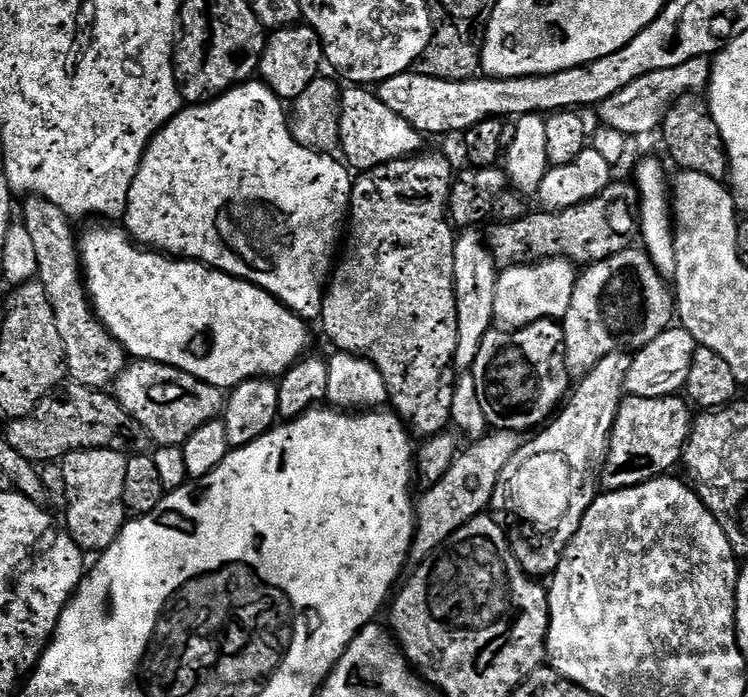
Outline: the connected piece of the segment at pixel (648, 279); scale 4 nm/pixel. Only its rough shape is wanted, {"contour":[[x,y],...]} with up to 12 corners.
{"contour":[[643,247],[579,273],[568,371],[645,348],[676,301]]}

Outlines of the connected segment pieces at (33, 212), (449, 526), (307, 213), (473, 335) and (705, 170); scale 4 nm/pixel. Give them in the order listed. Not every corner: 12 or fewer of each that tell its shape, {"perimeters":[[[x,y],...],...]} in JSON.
{"perimeters":[[[25,195],[22,222],[62,334],[89,388],[130,363],[93,309],[73,221]],[[492,430],[419,497],[411,565],[487,509],[521,437]],[[263,82],[134,174],[139,245],[322,310],[353,173]],[[487,241],[455,246],[456,368],[471,369],[494,326],[500,273]],[[681,96],[664,116],[677,169],[723,181],[728,151],[707,103]]]}

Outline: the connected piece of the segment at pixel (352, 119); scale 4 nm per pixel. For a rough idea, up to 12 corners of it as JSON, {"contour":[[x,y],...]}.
{"contour":[[343,89],[340,148],[363,174],[421,151],[375,91]]}

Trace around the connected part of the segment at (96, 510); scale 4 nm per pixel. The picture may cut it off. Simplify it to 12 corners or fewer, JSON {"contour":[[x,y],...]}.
{"contour":[[79,448],[63,457],[67,531],[104,551],[130,516],[128,456]]}

